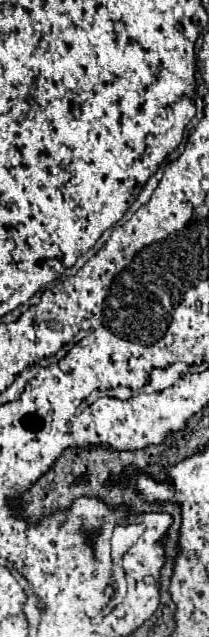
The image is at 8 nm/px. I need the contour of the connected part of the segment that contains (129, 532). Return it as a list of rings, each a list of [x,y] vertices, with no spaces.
[[[124,522],[124,524],[116,526],[116,530],[113,531],[114,536],[112,536],[112,538],[114,537],[115,546],[112,545],[111,539],[114,562],[122,560],[125,550],[134,544],[134,540],[138,540],[142,536],[144,530],[146,530],[146,526],[138,524],[138,522]]]

